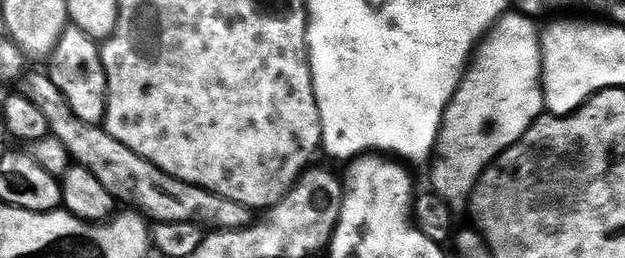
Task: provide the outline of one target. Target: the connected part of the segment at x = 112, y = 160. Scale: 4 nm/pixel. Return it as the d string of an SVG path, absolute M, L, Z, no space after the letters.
M32 72L23 78L23 92L27 100L34 102L47 119L49 132L52 137L67 148L70 159L76 165L87 168L103 188L118 203L132 208L138 214L153 222L196 222L205 228L213 230L238 230L254 221L254 211L243 204L235 204L233 200L220 198L198 186L175 180L163 171L155 169L149 162L131 152L119 140L111 137L100 125L84 122L71 112L71 108L62 99L61 93L54 88L48 77L36 78Z

